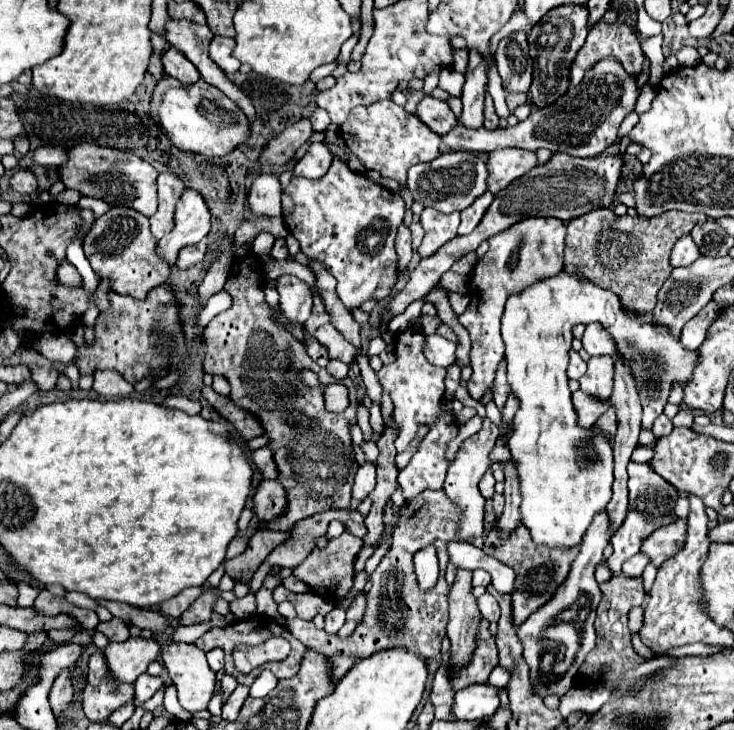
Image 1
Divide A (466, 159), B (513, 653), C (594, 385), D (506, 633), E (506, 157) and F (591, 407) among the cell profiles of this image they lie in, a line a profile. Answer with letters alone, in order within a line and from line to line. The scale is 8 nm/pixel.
A
B D
C
E
F

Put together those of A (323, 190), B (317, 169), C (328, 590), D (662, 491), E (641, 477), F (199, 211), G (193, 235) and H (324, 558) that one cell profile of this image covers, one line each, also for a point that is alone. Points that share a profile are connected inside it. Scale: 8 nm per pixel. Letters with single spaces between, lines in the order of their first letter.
A
B
C H
D E
F G

